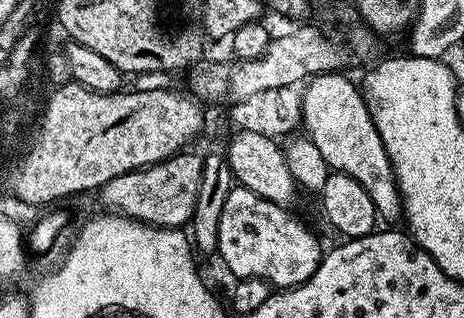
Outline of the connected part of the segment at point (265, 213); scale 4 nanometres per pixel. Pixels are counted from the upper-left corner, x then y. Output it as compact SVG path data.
M234 187L229 191L229 197L222 208L218 256L223 256L227 269L232 273L232 278L256 277L268 281L276 290L292 289L294 285L305 283L317 271L321 248L319 241L291 214L290 208L273 203L269 199L261 199L253 191L242 187Z

